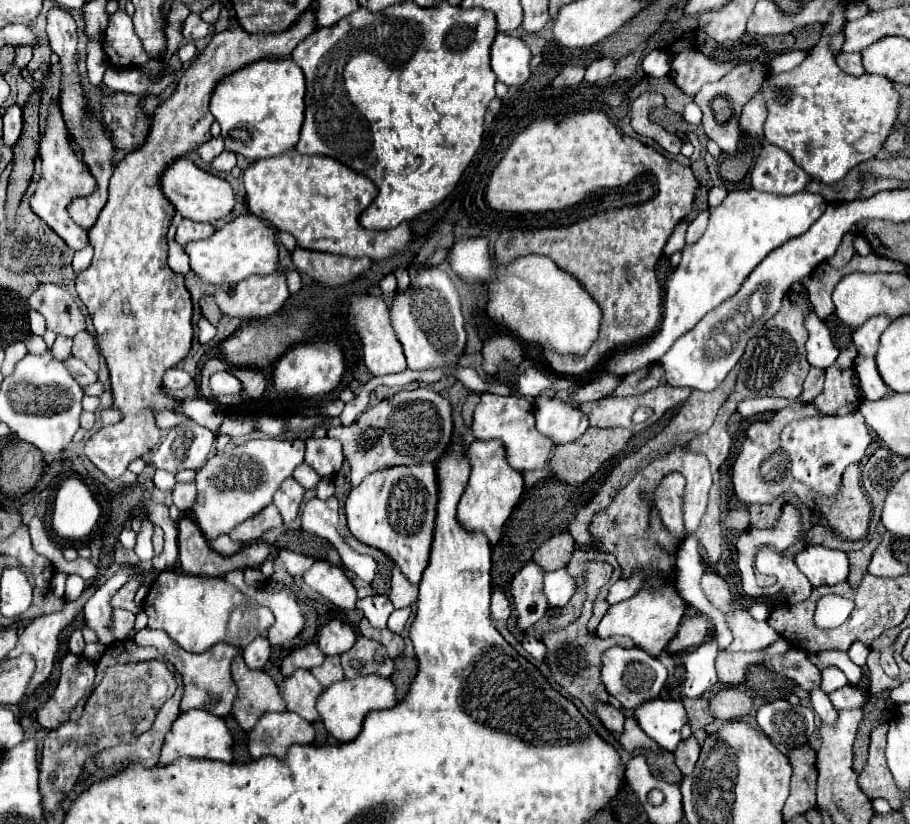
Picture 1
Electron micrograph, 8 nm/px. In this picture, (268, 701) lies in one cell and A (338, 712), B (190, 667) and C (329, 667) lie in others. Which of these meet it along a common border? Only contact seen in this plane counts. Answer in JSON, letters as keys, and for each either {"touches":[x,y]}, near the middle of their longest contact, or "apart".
{"A":"apart","B":{"touches":[234,683]},"C":"apart"}

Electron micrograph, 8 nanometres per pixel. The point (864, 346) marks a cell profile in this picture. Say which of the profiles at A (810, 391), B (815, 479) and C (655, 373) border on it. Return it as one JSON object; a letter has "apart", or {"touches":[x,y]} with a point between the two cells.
{"A":"apart","B":"apart","C":"apart"}

